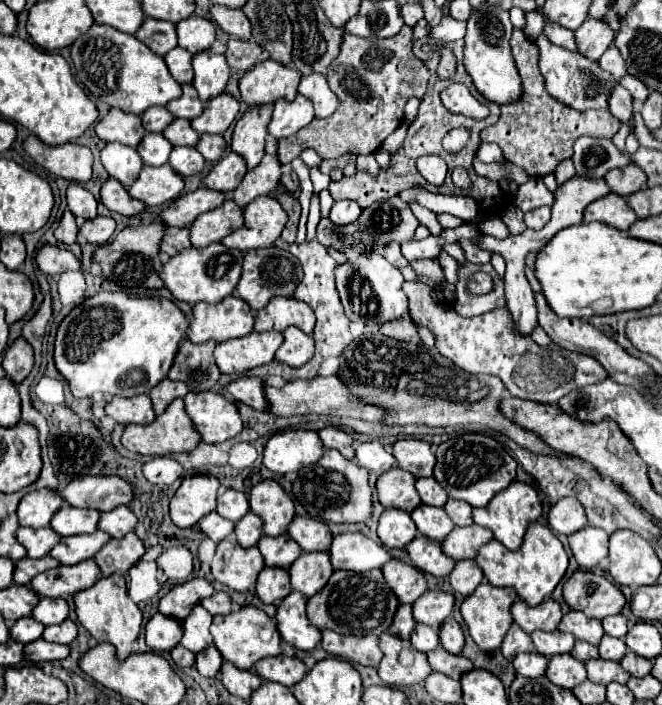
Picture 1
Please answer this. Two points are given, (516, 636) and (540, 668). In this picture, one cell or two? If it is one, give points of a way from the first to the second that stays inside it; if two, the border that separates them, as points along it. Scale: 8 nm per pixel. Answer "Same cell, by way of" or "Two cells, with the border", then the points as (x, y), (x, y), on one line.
Two cells, with the border (512, 661), (518, 654), (536, 651)

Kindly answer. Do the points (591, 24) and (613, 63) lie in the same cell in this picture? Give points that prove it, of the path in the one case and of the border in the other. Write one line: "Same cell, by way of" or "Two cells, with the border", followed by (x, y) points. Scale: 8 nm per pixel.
Two cells, with the border (598, 61), (606, 53), (606, 50), (611, 45), (613, 45)

